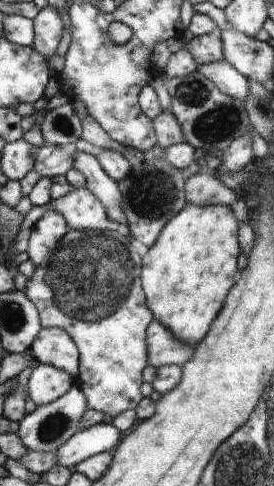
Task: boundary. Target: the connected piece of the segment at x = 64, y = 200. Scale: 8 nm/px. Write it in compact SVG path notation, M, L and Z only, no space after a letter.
M87 187L74 188L64 197L51 200L47 209L60 212L72 230L120 232L120 223L108 217L107 208Z

